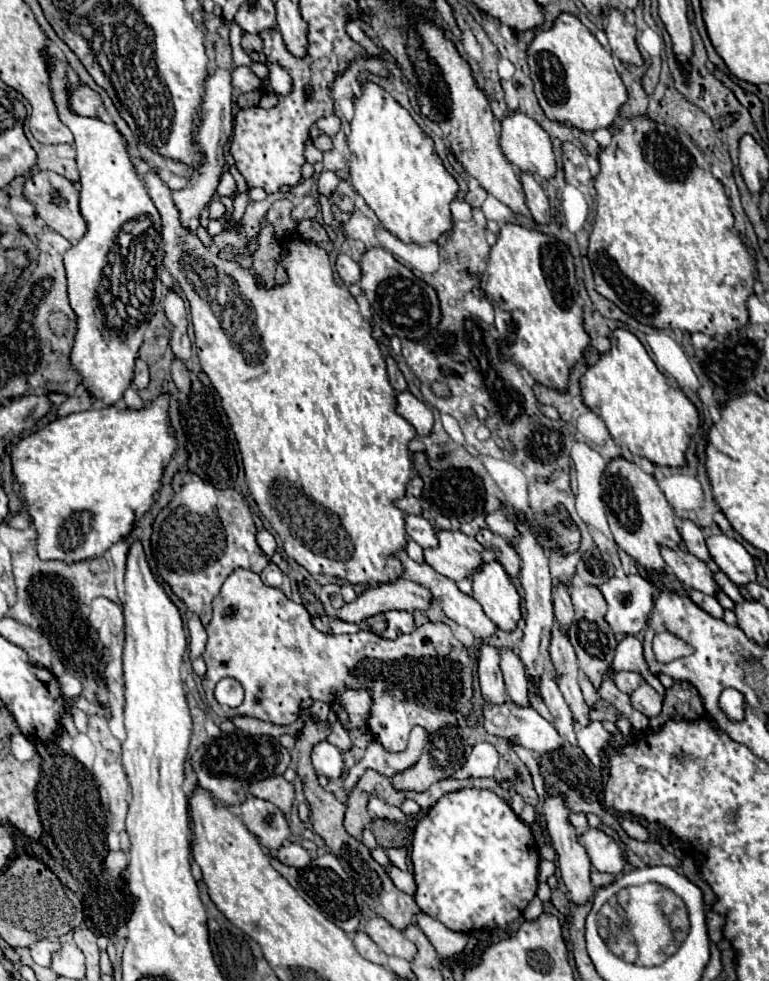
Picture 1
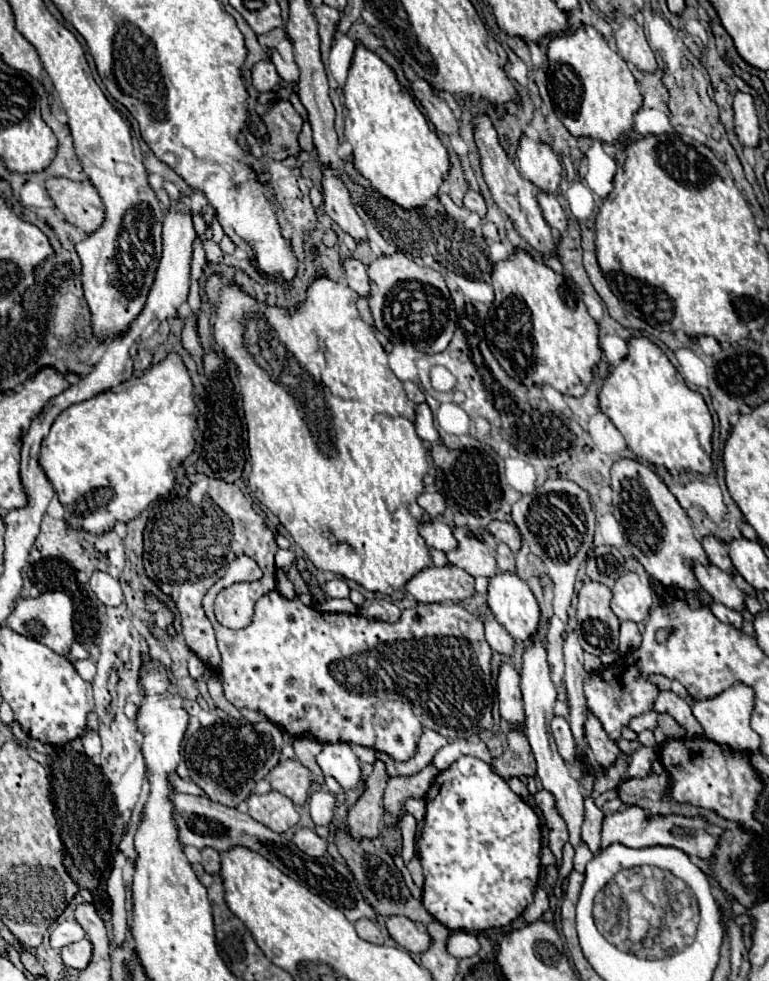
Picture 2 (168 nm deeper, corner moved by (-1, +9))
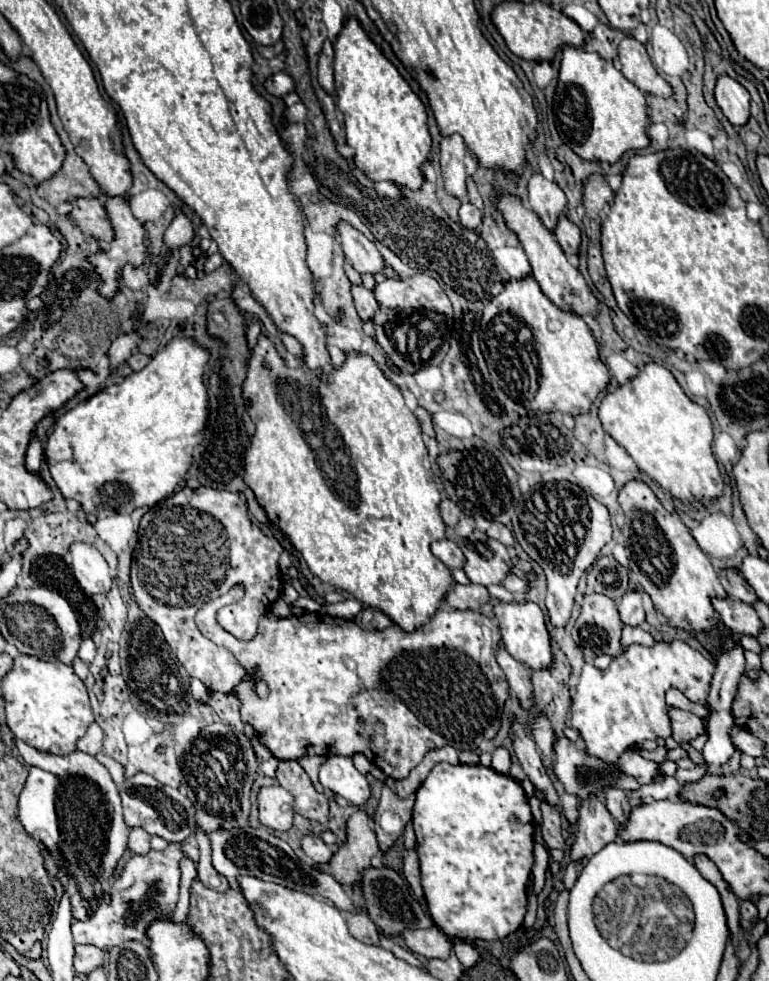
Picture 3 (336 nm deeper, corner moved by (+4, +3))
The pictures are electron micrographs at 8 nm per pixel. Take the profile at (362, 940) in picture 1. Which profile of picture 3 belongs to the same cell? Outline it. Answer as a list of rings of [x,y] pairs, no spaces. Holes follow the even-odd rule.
[[[355,913],[347,917],[349,931],[355,939],[359,939],[365,945],[379,945],[379,933],[377,925],[365,915],[365,913]]]

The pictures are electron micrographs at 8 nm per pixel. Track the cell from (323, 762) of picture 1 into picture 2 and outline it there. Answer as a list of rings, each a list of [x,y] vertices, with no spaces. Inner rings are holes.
[[[346,743],[324,745],[318,755],[318,765],[324,775],[334,777],[344,789],[356,789],[362,781],[360,761]]]

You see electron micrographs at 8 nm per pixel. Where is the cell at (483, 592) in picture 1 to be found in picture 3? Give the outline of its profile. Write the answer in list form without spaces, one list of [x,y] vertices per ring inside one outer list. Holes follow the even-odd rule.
[[[511,601],[511,603],[497,603],[493,607],[495,619],[499,623],[499,631],[501,631],[501,641],[505,645],[505,649],[523,665],[531,667],[531,669],[545,669],[551,663],[551,647],[549,647],[549,633],[545,627],[545,617],[543,611],[539,609],[537,603],[531,601]]]

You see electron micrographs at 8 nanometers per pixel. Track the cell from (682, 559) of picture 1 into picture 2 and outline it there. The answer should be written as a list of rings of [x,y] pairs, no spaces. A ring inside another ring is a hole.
[[[694,563],[694,573],[696,573],[696,579],[700,581],[702,589],[706,589],[714,601],[734,609],[734,611],[742,611],[746,605],[744,605],[744,599],[746,595],[736,587],[734,579],[726,573],[722,573],[716,565],[700,565],[700,563]]]

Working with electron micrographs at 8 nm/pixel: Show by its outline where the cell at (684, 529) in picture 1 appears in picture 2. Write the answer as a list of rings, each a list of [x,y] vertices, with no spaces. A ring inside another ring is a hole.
[[[706,537],[706,539],[702,539],[702,547],[708,553],[708,559],[710,559],[712,565],[716,565],[718,569],[722,569],[730,577],[736,575],[736,569],[732,565],[732,559],[728,557],[728,547],[722,541],[718,541],[714,537]]]

